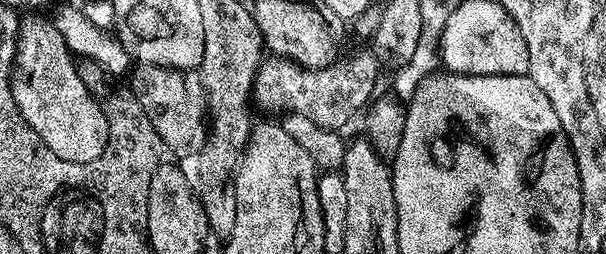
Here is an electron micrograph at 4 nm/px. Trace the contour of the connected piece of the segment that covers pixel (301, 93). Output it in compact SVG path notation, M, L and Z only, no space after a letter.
M364 47L353 57L346 57L325 69L302 69L286 57L265 56L252 84L255 108L257 105L268 113L279 115L302 115L310 119L310 123L318 123L318 127L343 130L343 125L373 100L376 80L382 74L382 66L371 48Z

